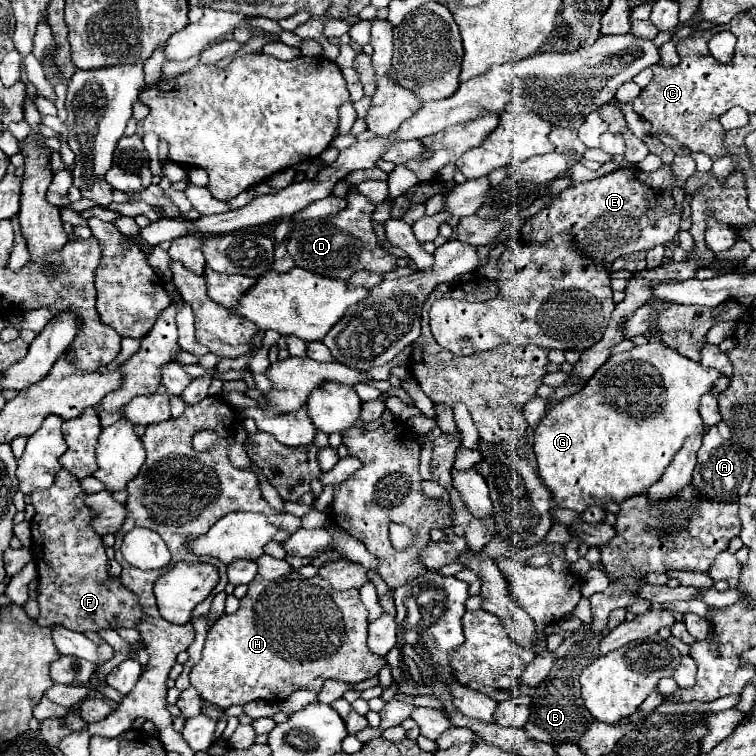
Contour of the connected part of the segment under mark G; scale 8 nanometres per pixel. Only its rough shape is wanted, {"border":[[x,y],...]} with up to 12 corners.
{"border":[[655,340],[535,428],[569,526],[645,492],[719,372]]}

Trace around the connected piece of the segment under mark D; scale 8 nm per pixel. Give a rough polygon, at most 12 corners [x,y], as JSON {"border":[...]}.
{"border":[[353,188],[329,222],[293,222],[287,252],[333,280],[391,272],[375,206]]}

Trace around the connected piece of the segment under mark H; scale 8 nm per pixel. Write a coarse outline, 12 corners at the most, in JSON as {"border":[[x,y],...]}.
{"border":[[255,576],[191,686],[227,710],[385,666],[359,590]]}

